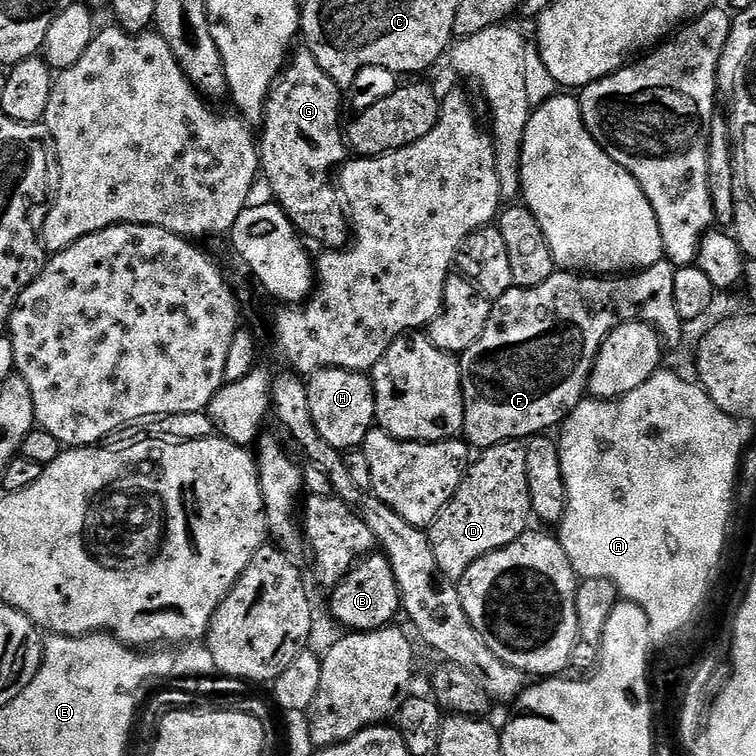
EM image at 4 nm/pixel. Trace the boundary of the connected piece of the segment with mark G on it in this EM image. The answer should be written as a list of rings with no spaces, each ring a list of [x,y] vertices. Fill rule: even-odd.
[[[298,52],[272,85],[264,108],[264,136],[262,132],[258,140],[262,172],[265,177],[268,175],[268,184],[276,195],[275,203],[305,237],[344,242],[350,236],[350,216],[334,183],[334,173],[350,156],[342,124],[340,128],[342,88],[318,66],[311,52]]]

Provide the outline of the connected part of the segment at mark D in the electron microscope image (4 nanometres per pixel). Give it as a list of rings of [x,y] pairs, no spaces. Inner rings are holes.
[[[511,440],[493,448],[483,449],[480,456],[464,474],[464,481],[450,498],[450,502],[436,515],[436,521],[427,529],[428,540],[432,544],[434,556],[438,558],[438,568],[449,581],[459,582],[462,574],[478,558],[505,548],[510,542],[529,531],[528,518],[533,515],[530,482],[527,474],[527,447]]]

